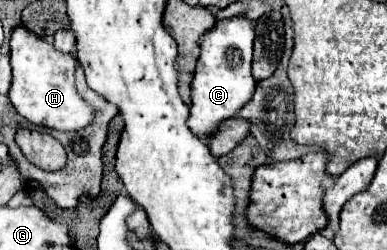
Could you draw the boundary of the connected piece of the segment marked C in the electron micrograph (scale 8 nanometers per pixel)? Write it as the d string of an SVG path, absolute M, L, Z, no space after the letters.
M233 17L221 19L217 25L201 39L201 55L197 61L195 77L191 83L191 115L189 115L189 129L199 137L207 139L225 119L237 117L247 101L251 101L255 93L255 77L251 73L251 59L253 59L253 39L255 31L247 17Z

